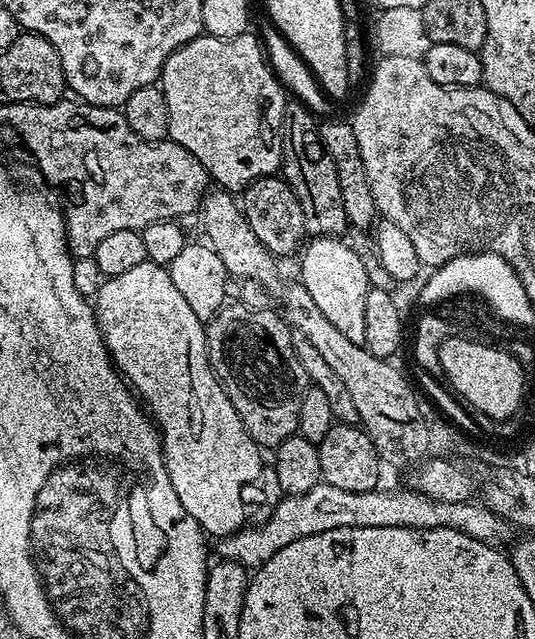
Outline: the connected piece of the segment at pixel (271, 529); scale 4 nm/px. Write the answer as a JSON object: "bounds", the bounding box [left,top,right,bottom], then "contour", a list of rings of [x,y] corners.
{"bounds":[219,481,509,568],"contour":[[[321,481],[320,485],[310,488],[310,492],[289,494],[281,499],[277,506],[271,507],[270,515],[261,526],[253,530],[241,528],[227,538],[219,539],[219,557],[230,562],[240,562],[246,568],[261,566],[274,552],[286,548],[286,544],[294,544],[294,540],[302,540],[306,536],[314,536],[322,532],[330,532],[334,528],[382,528],[383,526],[405,526],[406,528],[446,528],[450,532],[463,536],[474,542],[487,542],[489,544],[504,544],[508,538],[509,523],[490,512],[476,500],[446,504],[442,500],[430,500],[430,496],[422,496],[416,490],[384,490],[377,488],[370,492],[346,492],[343,488],[334,488],[329,482]]]}

